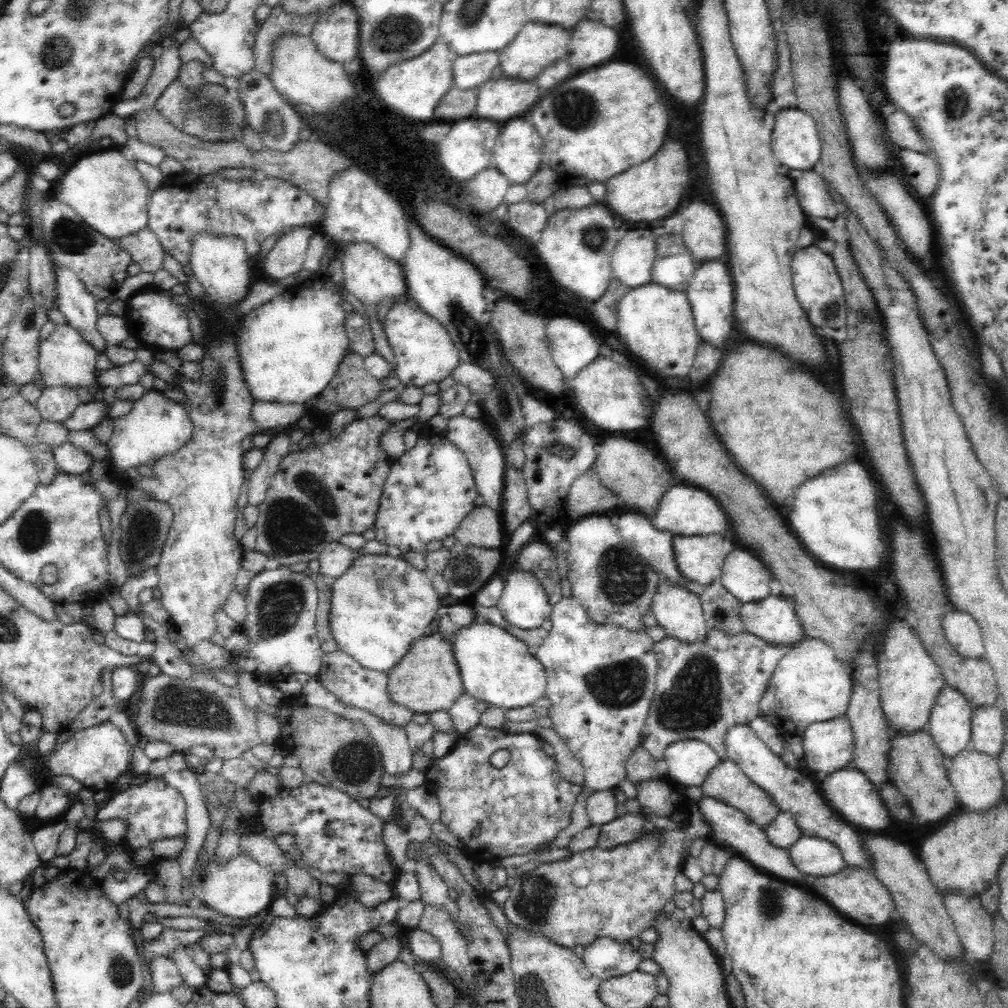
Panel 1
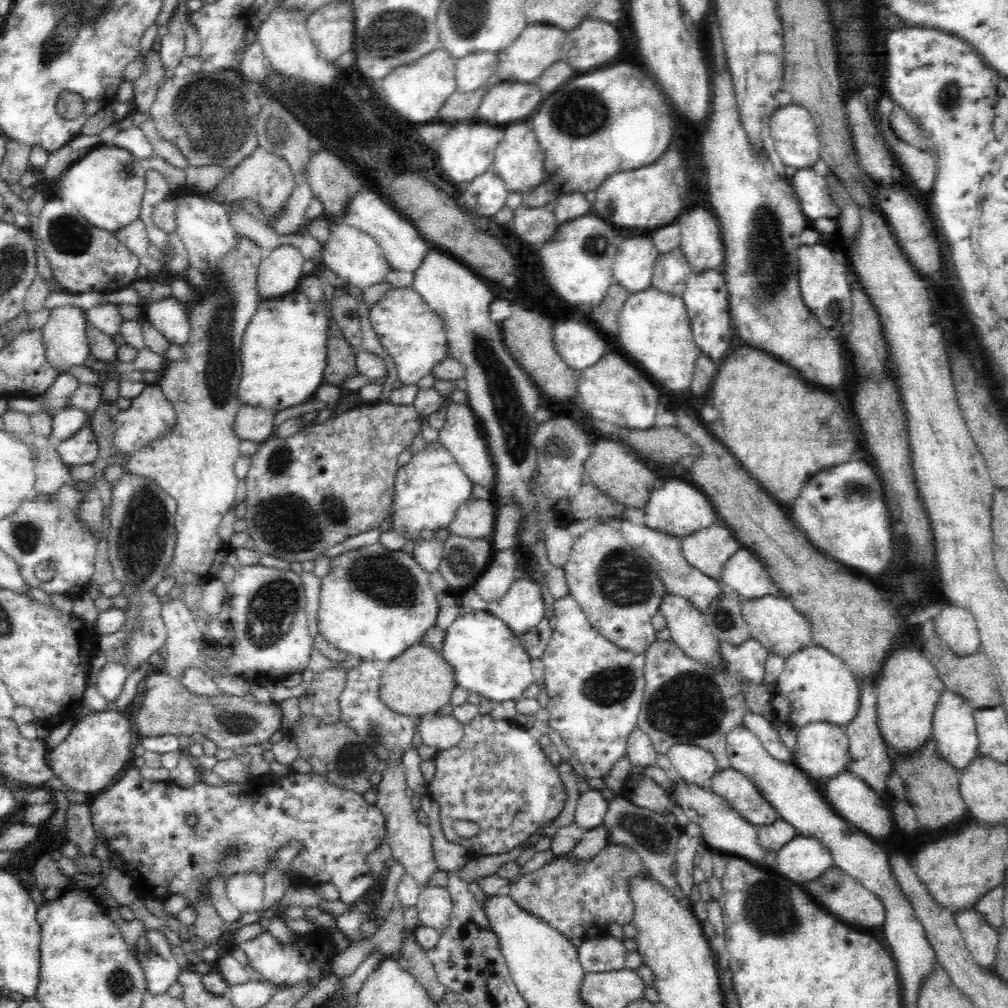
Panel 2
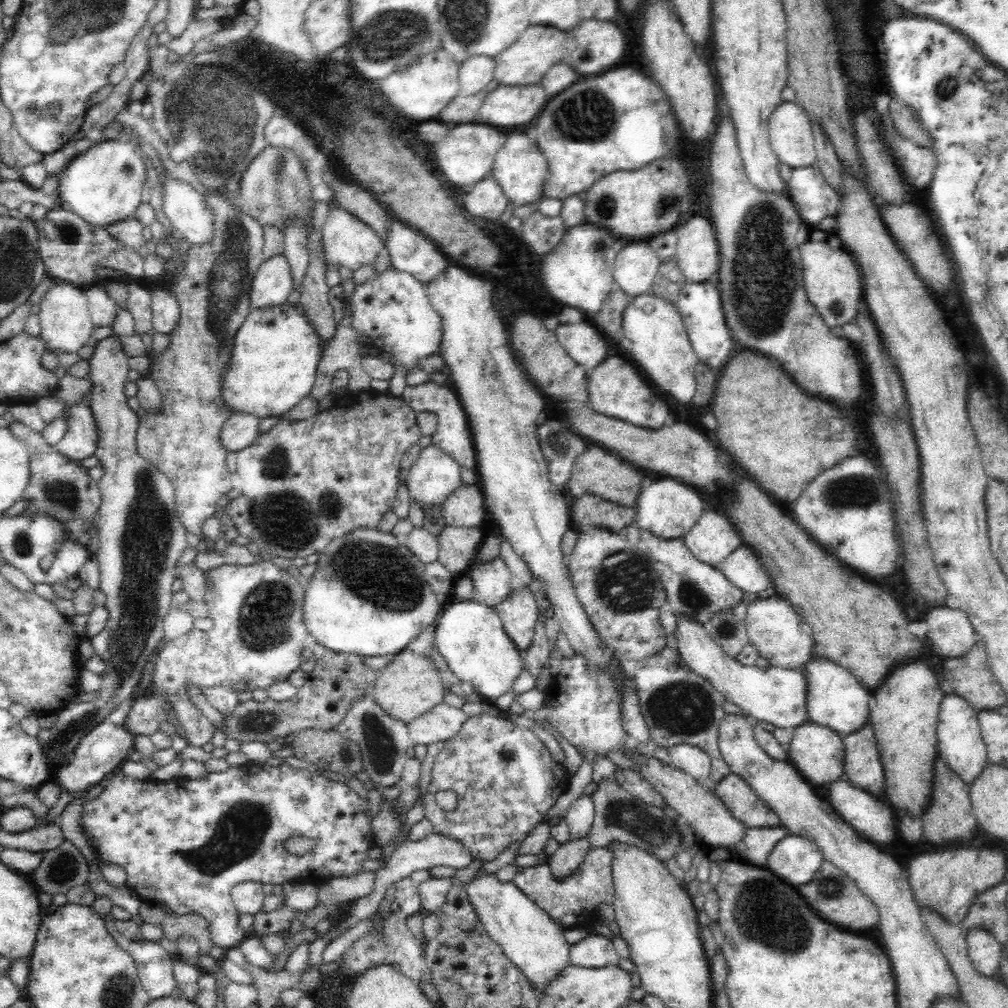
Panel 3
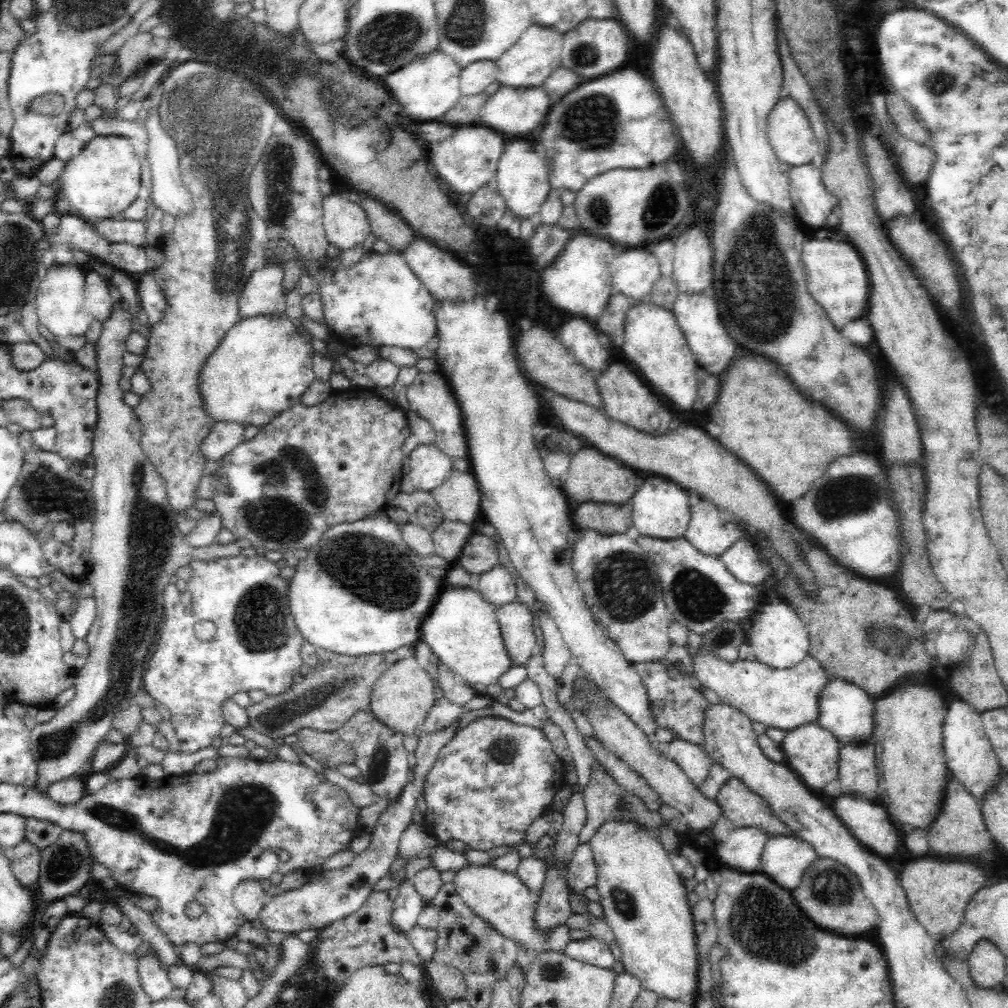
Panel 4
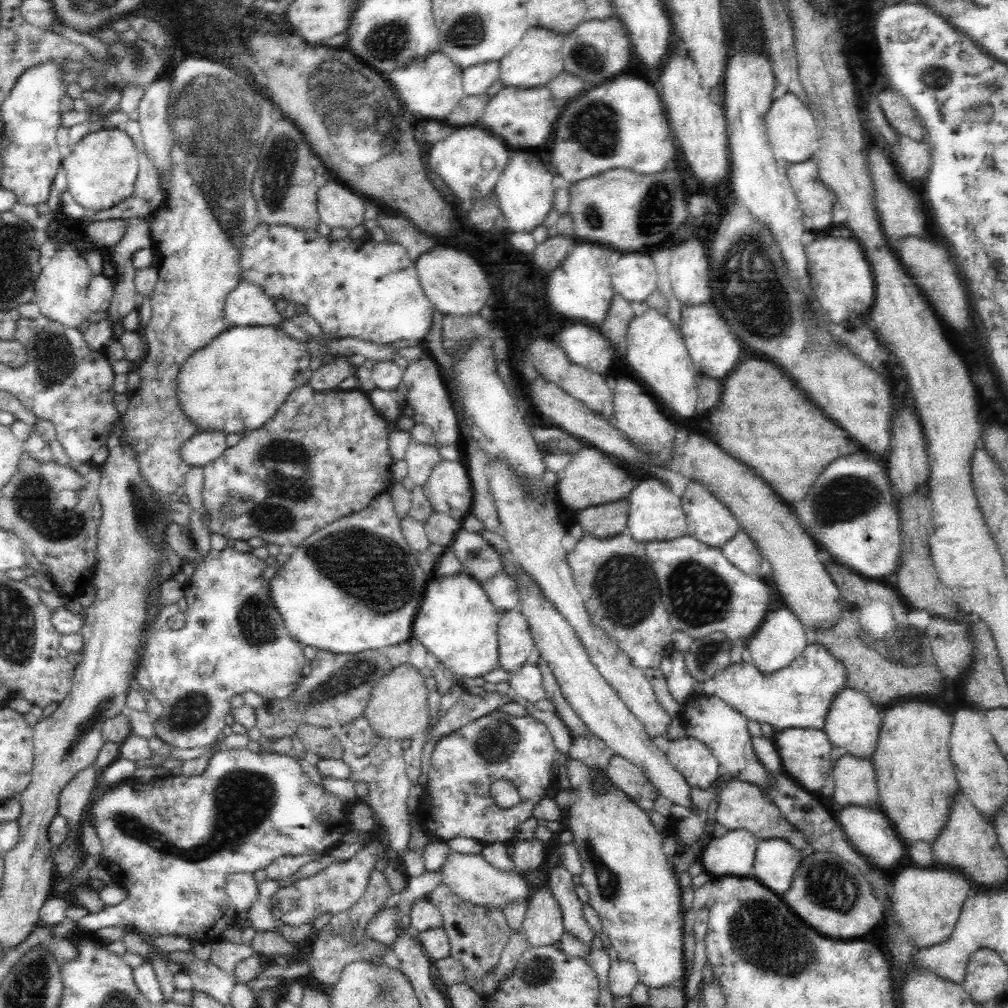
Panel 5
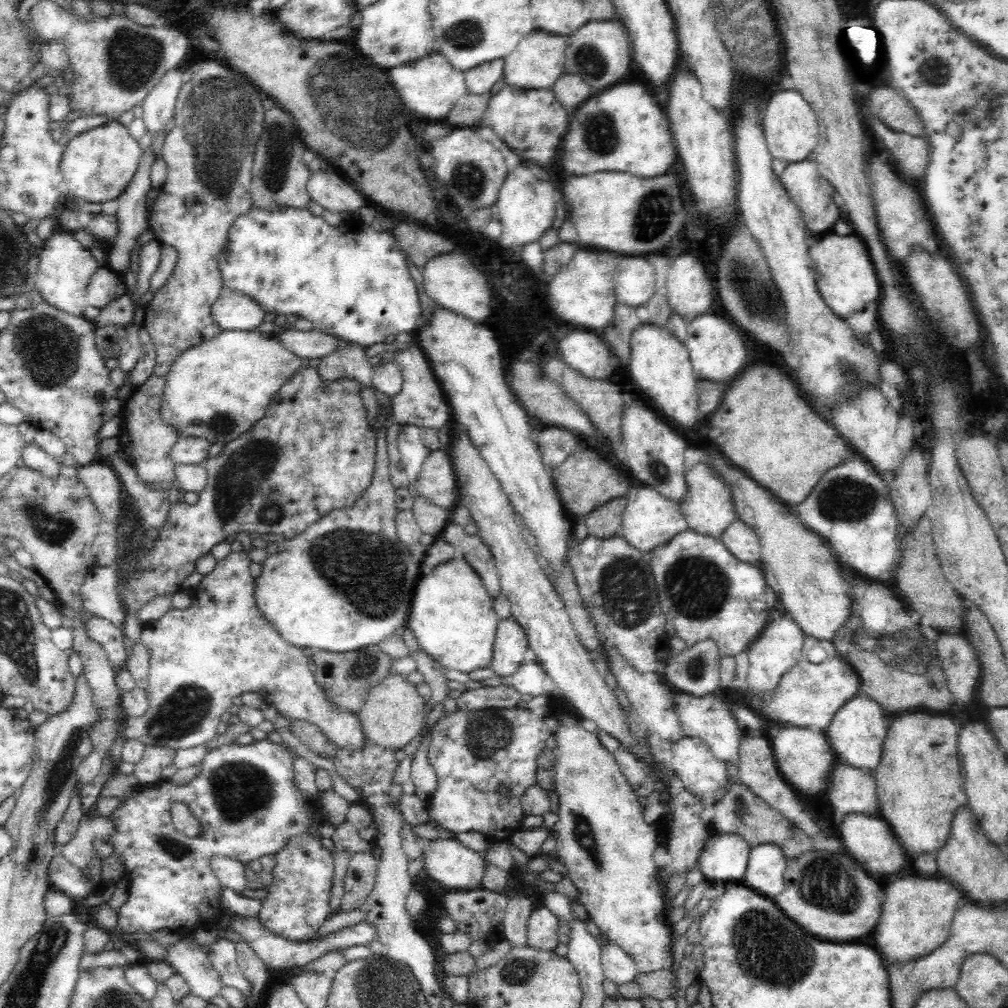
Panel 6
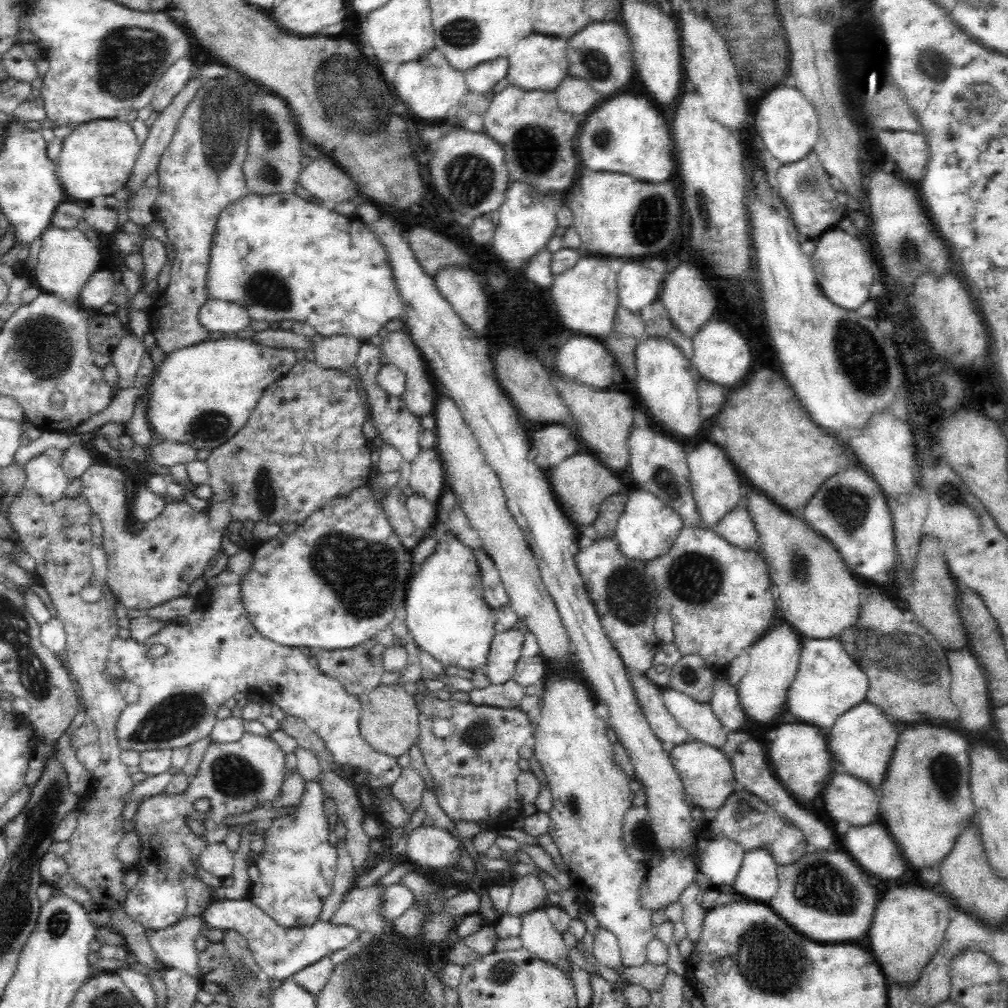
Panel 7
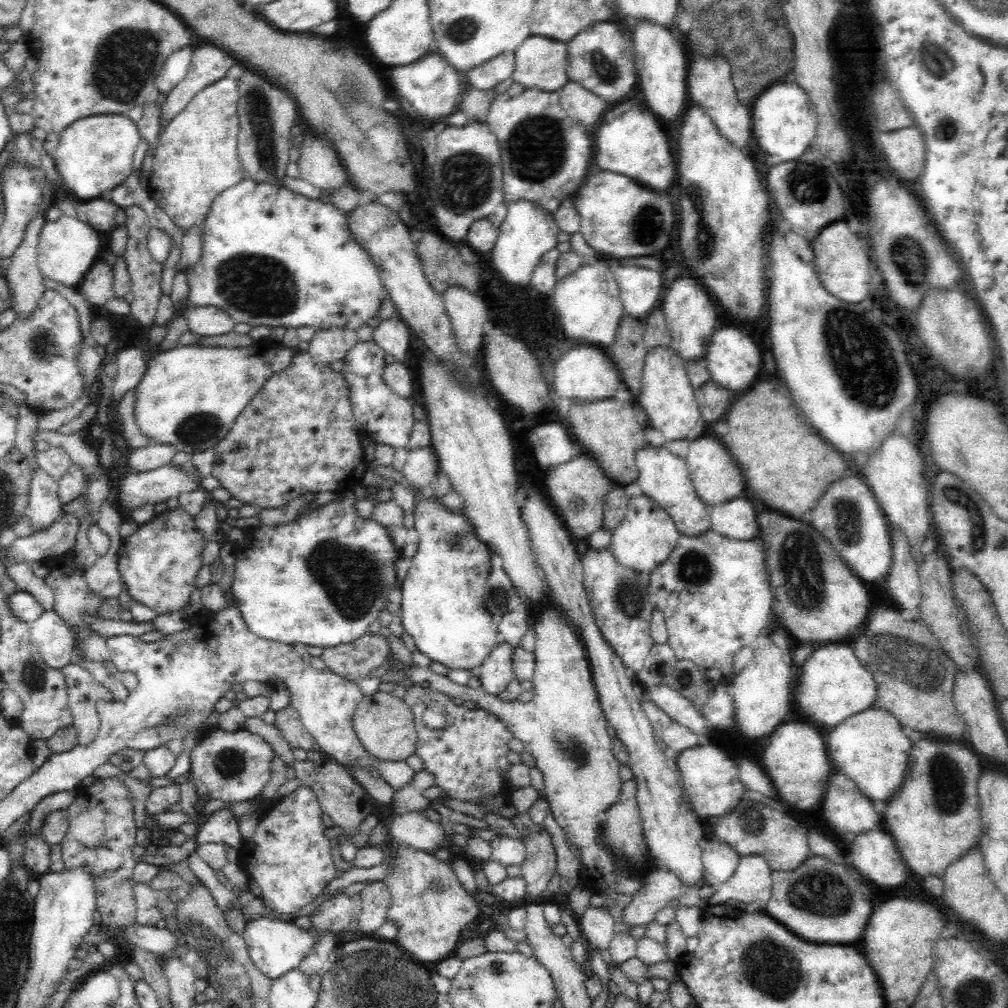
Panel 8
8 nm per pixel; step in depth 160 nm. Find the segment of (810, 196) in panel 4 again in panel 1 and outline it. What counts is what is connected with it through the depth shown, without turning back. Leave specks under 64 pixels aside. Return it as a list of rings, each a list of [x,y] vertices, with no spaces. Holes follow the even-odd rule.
[[[819,168],[802,172],[802,177],[793,181],[795,195],[808,218],[834,219],[841,214],[841,207],[832,201],[828,182]]]

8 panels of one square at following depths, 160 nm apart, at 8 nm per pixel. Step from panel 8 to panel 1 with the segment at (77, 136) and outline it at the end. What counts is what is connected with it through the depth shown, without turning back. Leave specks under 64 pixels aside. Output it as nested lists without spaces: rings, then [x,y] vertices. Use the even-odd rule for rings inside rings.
[[[110,147],[98,154],[82,157],[62,176],[60,182],[51,191],[52,198],[70,206],[88,226],[110,239],[119,240],[123,236],[148,227],[147,208],[151,192],[136,165],[125,159],[119,147]]]

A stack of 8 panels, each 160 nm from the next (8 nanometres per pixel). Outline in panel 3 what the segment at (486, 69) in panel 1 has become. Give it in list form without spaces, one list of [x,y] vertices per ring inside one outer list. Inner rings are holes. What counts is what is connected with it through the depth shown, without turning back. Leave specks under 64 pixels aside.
[[[475,55],[460,63],[459,93],[470,96],[482,90],[495,78],[494,58],[487,55]]]

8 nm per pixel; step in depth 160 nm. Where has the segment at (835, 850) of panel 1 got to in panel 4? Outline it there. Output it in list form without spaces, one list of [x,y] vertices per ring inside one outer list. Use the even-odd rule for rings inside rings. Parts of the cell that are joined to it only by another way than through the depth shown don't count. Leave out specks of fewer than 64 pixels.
[[[795,835],[770,836],[762,851],[760,870],[782,888],[792,890],[804,882],[804,873],[817,858],[815,848]]]

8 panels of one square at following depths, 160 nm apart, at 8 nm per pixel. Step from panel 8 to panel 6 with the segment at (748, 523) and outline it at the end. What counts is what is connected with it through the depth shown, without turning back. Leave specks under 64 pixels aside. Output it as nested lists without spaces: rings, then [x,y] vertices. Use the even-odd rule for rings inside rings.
[[[736,519],[722,533],[720,541],[725,548],[739,561],[759,565],[761,547],[758,535],[740,519]]]

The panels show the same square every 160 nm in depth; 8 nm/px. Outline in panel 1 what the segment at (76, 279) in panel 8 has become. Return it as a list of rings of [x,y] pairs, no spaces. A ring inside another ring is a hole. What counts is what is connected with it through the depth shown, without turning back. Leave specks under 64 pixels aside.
[[[68,324],[56,325],[56,330],[39,344],[37,374],[46,387],[77,389],[96,384],[96,357],[99,352],[78,331]]]

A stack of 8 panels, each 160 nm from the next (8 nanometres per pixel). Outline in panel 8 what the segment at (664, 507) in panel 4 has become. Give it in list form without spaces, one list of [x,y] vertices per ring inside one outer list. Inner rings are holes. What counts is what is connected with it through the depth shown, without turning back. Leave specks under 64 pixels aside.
[[[644,493],[630,498],[622,523],[610,531],[612,540],[608,548],[612,555],[622,566],[638,572],[651,571],[662,564],[677,546],[681,535],[672,517]]]

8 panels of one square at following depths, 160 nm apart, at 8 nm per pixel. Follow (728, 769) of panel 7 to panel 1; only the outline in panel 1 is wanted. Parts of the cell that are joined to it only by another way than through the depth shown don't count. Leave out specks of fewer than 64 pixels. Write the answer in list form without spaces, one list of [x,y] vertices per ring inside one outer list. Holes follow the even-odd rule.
[[[696,739],[671,742],[666,747],[663,759],[667,764],[666,778],[686,787],[700,786],[710,774],[710,770],[721,760],[720,755],[709,744]]]

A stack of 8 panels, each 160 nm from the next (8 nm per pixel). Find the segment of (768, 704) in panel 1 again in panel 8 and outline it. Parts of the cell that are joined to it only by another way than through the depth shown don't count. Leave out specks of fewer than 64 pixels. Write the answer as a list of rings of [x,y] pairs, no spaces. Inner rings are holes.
[[[870,706],[834,726],[828,734],[827,751],[834,766],[851,778],[870,800],[887,802],[904,780],[910,746],[912,742],[898,719],[884,709]]]

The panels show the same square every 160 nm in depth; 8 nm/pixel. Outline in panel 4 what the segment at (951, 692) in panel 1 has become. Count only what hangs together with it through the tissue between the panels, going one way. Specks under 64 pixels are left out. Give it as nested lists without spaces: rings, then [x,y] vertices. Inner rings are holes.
[[[954,700],[950,706],[947,706],[942,730],[946,766],[952,776],[961,782],[977,801],[982,800],[987,792],[996,786],[1003,772],[981,720],[981,713],[973,709],[966,701]]]

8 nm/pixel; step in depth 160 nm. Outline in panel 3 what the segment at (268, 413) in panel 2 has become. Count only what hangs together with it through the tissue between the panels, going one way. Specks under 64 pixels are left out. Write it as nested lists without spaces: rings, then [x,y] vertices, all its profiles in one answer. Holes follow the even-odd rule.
[[[232,411],[220,434],[222,445],[226,445],[228,453],[247,448],[262,434],[259,432],[259,424],[260,419],[256,415]]]

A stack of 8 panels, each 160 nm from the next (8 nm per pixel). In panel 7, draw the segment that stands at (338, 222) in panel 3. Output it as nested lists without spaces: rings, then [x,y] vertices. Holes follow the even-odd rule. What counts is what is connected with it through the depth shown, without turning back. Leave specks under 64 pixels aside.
[[[322,154],[302,169],[299,182],[323,205],[350,202],[356,196],[354,181],[328,156]]]

